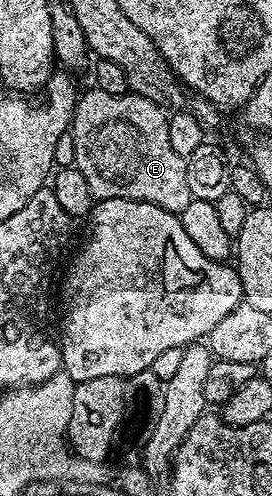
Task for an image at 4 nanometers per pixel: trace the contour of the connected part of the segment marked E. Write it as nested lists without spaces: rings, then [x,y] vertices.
[[[92,87],[89,93],[79,94],[72,116],[70,132],[74,139],[74,166],[90,183],[93,198],[130,199],[142,203],[154,203],[166,211],[180,214],[192,200],[190,186],[186,184],[186,163],[170,143],[169,114],[165,106],[131,91],[122,95],[106,95],[106,91]]]

